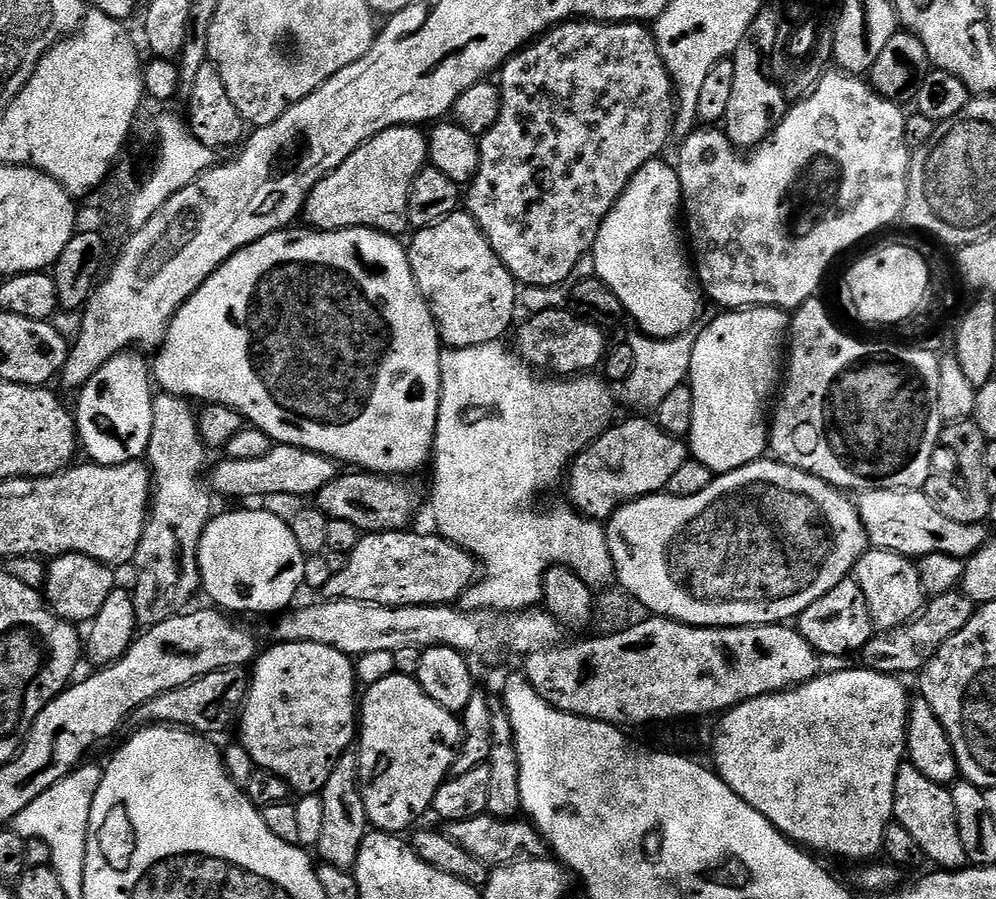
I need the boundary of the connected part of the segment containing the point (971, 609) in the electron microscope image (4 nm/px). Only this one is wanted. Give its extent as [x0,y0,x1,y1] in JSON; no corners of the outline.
[859,590,977,678]

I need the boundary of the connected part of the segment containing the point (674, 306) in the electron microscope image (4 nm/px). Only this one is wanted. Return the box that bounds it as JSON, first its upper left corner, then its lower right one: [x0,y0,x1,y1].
[590,158,702,339]

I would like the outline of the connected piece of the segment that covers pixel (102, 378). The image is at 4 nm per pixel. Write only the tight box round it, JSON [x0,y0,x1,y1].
[74,350,154,464]

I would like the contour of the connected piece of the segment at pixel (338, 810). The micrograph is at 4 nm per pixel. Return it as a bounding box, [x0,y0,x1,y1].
[314,750,370,869]

